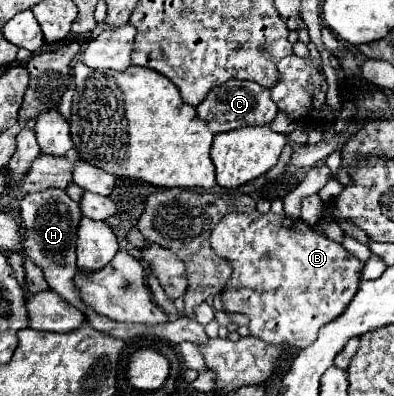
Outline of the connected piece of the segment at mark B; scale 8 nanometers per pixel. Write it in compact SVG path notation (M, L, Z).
M231 212L211 232L211 248L219 256L227 258L233 266L233 276L225 284L223 308L227 312L245 314L249 318L251 336L257 336L263 342L289 344L295 348L305 348L313 344L319 328L343 314L343 310L359 290L363 264L353 258L341 244L309 228L311 226L307 226L302 219L289 218L284 213Z

